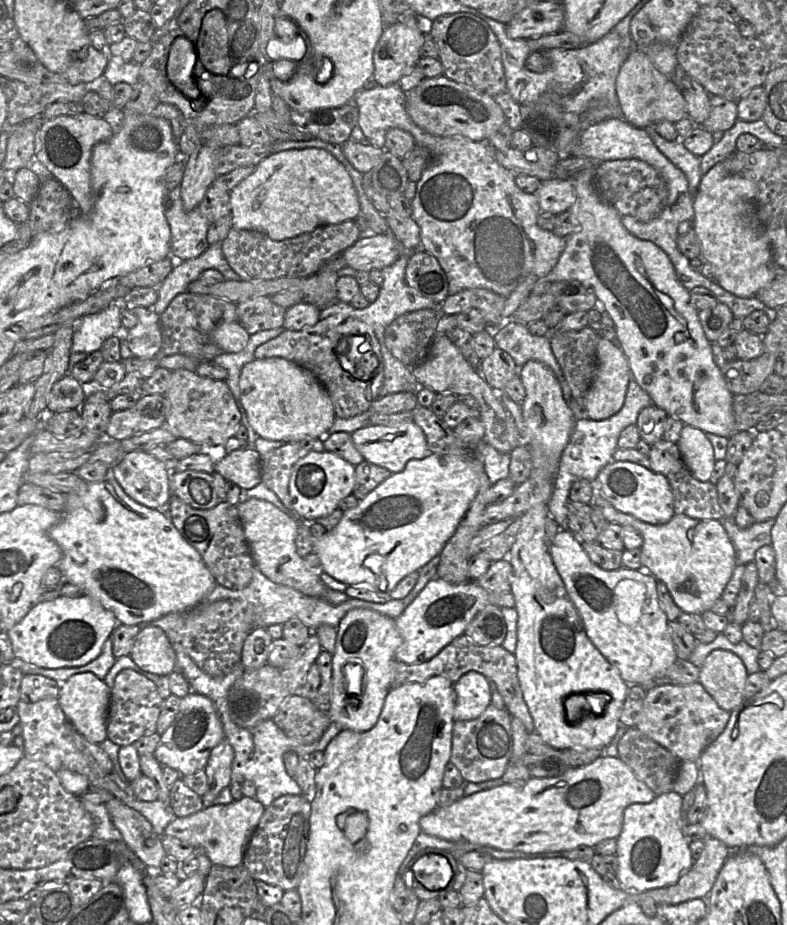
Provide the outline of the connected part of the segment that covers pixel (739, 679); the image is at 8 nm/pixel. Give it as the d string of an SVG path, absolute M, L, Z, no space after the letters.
M712 651L700 668L699 682L723 710L731 712L745 699L746 667L736 654Z

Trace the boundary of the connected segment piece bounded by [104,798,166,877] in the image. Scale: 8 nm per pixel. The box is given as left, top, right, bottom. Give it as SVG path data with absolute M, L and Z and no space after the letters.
M113 798L104 804L114 826L120 831L123 841L146 868L146 874L154 877L161 874L159 865L166 857L160 837L149 821L139 812Z

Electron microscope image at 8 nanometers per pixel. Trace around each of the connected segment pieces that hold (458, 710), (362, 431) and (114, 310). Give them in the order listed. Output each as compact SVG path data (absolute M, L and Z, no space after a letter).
M475 671L462 675L453 684L455 692L455 721L468 721L479 717L491 704L488 679Z
M414 420L393 426L368 425L354 431L351 435L356 449L364 460L386 468L392 474L401 472L409 460L422 459L432 454L423 430Z
M113 303L95 314L80 318L73 326L71 352L89 355L102 348L104 342L117 335L121 323L121 303Z

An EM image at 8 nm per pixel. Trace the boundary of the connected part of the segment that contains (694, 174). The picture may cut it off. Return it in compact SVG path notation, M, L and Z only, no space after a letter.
M655 125L644 129L660 152L685 174L694 198L703 176L700 169L701 158L692 154L683 145L681 138L677 137L677 140L673 141L666 140L656 131Z

